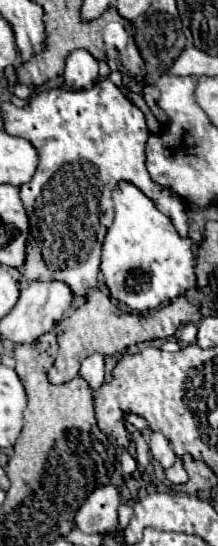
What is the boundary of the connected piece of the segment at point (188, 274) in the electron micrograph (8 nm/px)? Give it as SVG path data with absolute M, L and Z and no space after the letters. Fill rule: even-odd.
M118 183L114 193L114 223L102 245L102 265L110 297L132 311L150 311L184 295L196 285L190 239L178 237L172 221L132 183Z

